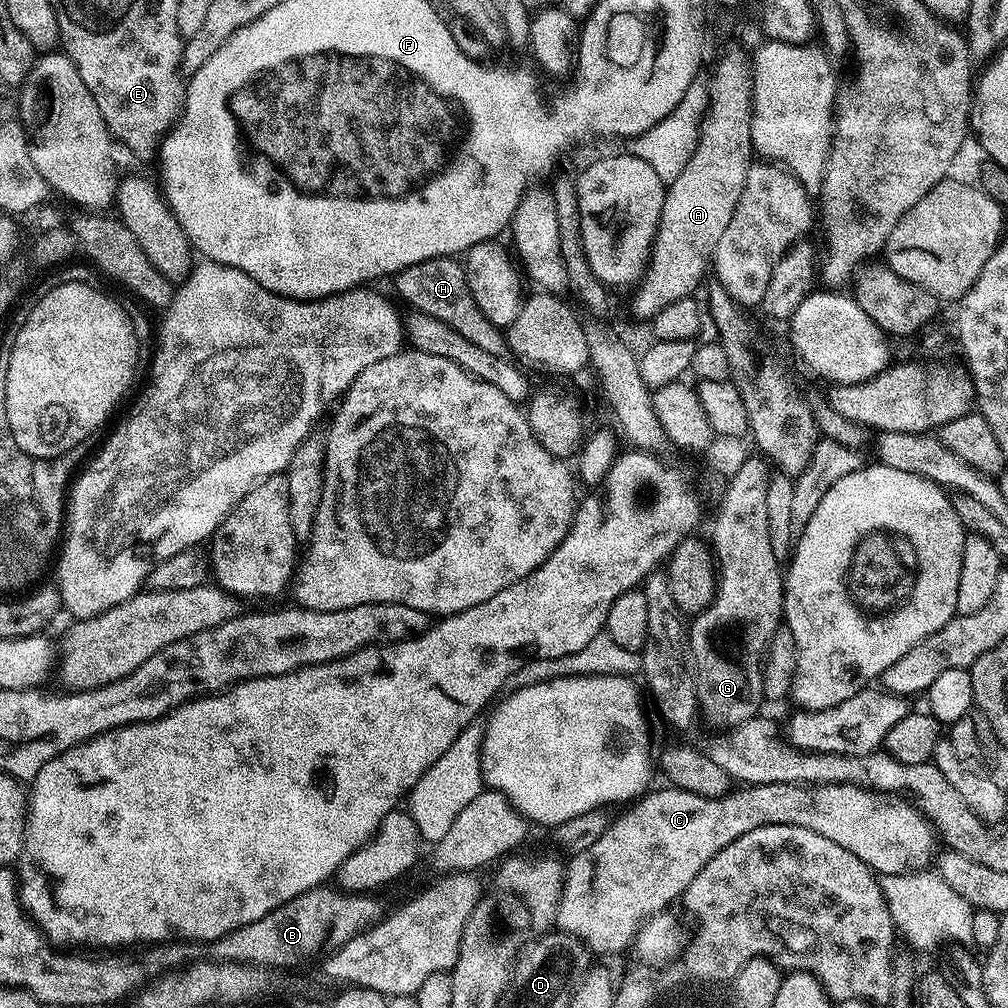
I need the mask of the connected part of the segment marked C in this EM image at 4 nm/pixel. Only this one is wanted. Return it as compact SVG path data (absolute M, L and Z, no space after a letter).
M793 782L791 784L754 784L751 786L737 787L737 792L735 790L729 790L722 796L699 796L698 794L690 794L681 788L673 788L671 786L663 787L658 789L657 792L649 791L647 794L641 795L631 805L633 808L629 812L624 813L617 820L615 817L609 823L608 829L604 831L602 838L598 838L598 842L594 842L594 846L575 853L571 857L573 859L572 862L567 863L564 897L560 903L558 924L563 931L583 940L592 949L593 953L620 952L623 948L631 949L636 935L639 934L643 924L651 916L663 913L667 909L664 908L667 904L672 904L675 900L677 903L690 886L690 882L694 882L698 870L702 870L702 866L706 866L706 862L710 862L710 858L714 858L714 854L718 854L718 850L730 846L730 842L742 838L742 834L750 834L750 830L758 830L762 826L802 826L806 830L814 830L814 834L822 834L822 838L830 838L830 842L838 842L838 846L842 846L842 850L850 850L850 854L862 858L862 862L866 862L866 866L881 877L925 871L931 865L928 863L931 862L932 855L936 852L936 842L938 844L937 833L934 831L928 817L924 815L911 799L905 798L900 794L863 788L859 784L801 784L799 782Z

